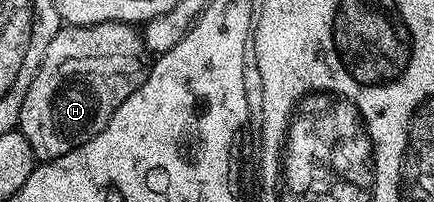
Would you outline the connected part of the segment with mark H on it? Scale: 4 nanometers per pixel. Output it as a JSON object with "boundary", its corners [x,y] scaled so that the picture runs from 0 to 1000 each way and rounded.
{"boundary":[[[235,109],[221,129],[147,124],[122,178],[122,198],[113,218],[113,238],[104,257],[104,277],[67,416],[67,455],[58,455],[58,495],[48,515],[39,639],[58,673],[58,693],[67,693],[83,787],[115,792],[131,772],[150,772],[150,752],[168,752],[168,733],[196,713],[196,693],[214,693],[214,673],[224,673],[224,653],[233,653],[242,634],[242,614],[251,614],[260,554],[270,554],[270,535],[279,535],[279,515],[288,495],[297,495],[297,475],[306,475],[306,455],[316,455],[325,436],[325,416],[339,401],[339,356],[350,322],[353,307],[343,282],[343,243],[332,203],[332,173],[309,124],[290,109]]]}

